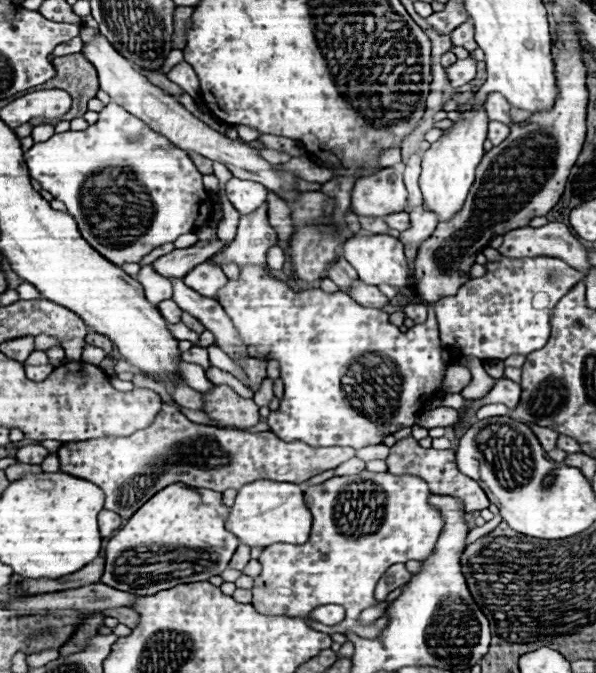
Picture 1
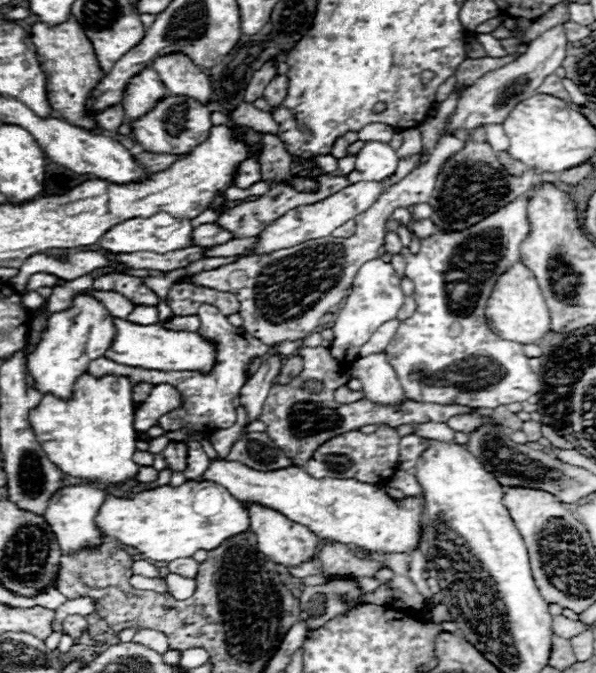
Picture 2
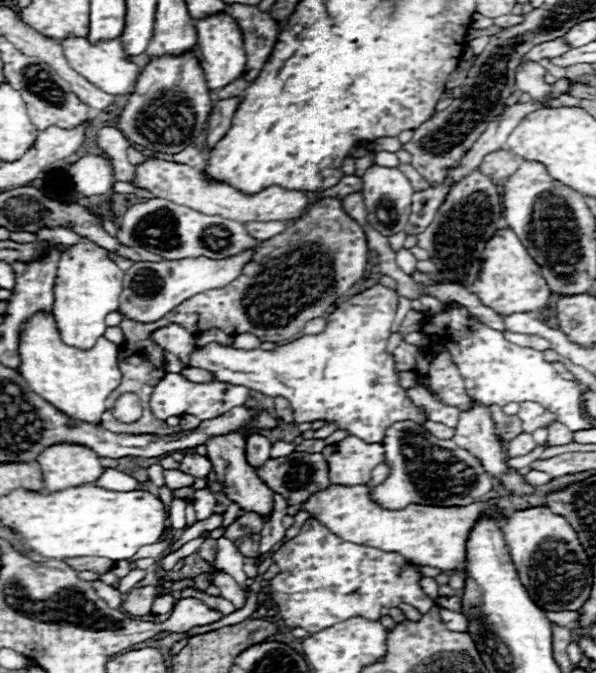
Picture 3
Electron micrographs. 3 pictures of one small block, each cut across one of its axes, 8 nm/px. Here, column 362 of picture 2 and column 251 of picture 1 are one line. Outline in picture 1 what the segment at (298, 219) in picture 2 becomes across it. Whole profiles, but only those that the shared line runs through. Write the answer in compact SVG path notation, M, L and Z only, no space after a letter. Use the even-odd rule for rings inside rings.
M230 178L226 182L226 196L240 214L254 212L260 204L266 202L266 194L268 190L256 182L238 180L238 178Z

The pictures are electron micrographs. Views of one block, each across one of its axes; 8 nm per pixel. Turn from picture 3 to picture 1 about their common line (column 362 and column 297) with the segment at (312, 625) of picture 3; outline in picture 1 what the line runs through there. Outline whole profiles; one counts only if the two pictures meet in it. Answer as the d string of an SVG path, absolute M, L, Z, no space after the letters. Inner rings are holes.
M360 472L360 476L334 476L318 486L308 486L304 490L304 502L310 508L314 522L310 540L302 546L294 544L272 544L262 550L260 564L262 574L254 580L254 600L252 604L258 608L258 612L264 612L268 616L290 616L290 618L304 618L308 624L312 624L314 630L334 634L352 630L362 638L376 638L382 628L386 628L386 616L382 616L376 624L364 626L358 622L360 612L368 606L374 606L374 588L380 576L398 562L408 560L424 560L438 540L442 532L442 518L440 514L430 508L428 504L428 484L410 474L390 474L390 472ZM326 604L340 604L346 610L346 618L336 626L324 626L320 622L314 622L310 618L310 612L318 606Z

